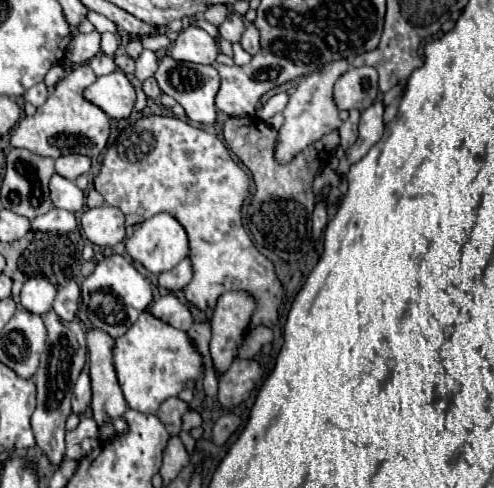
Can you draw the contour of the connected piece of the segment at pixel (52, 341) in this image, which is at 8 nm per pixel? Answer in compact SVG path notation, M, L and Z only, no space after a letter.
M53 310L41 316L49 332L45 350L41 354L41 364L37 376L33 376L37 386L37 408L31 416L31 426L35 432L37 446L45 450L53 464L59 464L65 452L65 420L71 412L71 394L79 372L87 360L87 334L79 322L63 322Z

